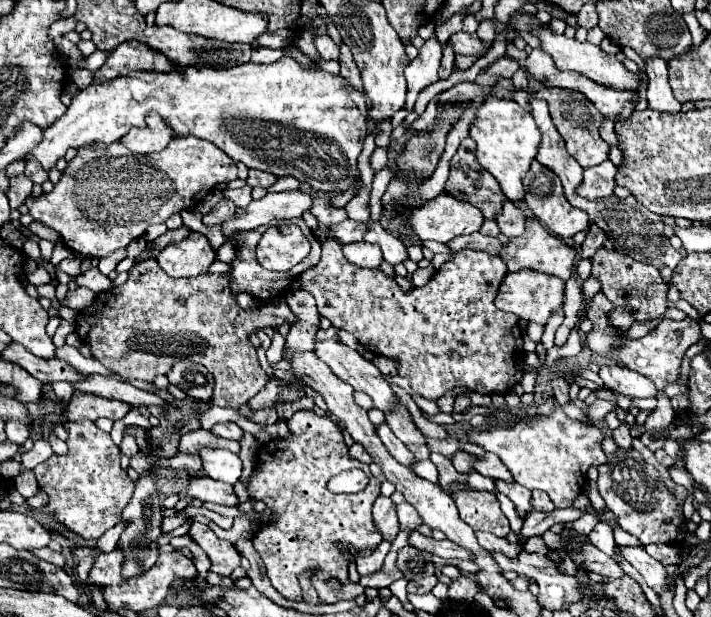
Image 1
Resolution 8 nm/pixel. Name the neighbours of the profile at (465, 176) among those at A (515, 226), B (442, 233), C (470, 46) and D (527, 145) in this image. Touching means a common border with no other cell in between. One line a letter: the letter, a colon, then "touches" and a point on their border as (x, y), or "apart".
A: touches (501, 208)
B: touches (466, 201)
C: apart
D: touches (486, 169)

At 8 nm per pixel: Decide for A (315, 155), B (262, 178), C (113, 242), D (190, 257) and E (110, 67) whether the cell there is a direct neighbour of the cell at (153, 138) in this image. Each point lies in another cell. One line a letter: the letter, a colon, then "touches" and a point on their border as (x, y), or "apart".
A: touches (144, 123)
B: apart
C: touches (144, 154)
D: apart
E: apart

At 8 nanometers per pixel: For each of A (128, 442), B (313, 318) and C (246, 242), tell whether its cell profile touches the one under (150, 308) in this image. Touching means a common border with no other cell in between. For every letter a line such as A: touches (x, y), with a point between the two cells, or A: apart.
A: apart
B: touches (291, 311)
C: touches (230, 288)

